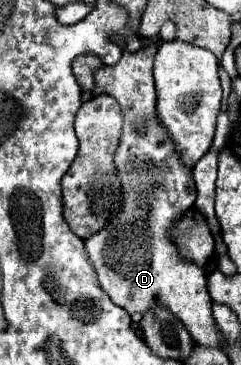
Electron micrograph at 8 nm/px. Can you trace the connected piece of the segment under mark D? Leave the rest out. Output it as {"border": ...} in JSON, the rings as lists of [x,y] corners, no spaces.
{"border":[[[153,42],[137,52],[123,50],[115,66],[103,66],[95,72],[95,92],[113,96],[125,114],[121,142],[115,152],[115,166],[123,188],[123,208],[103,230],[85,240],[85,248],[99,274],[101,288],[117,306],[131,314],[143,314],[157,300],[181,318],[197,344],[221,348],[221,334],[215,330],[211,316],[205,270],[177,258],[177,248],[167,238],[173,220],[195,204],[195,188],[193,174],[181,166],[155,114],[153,58],[157,48],[159,46]]]}

